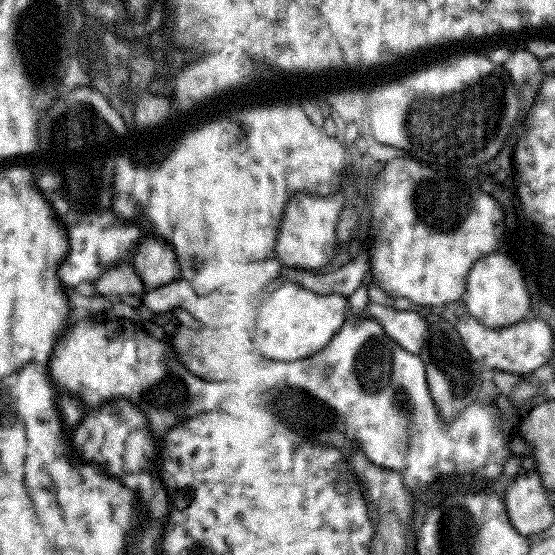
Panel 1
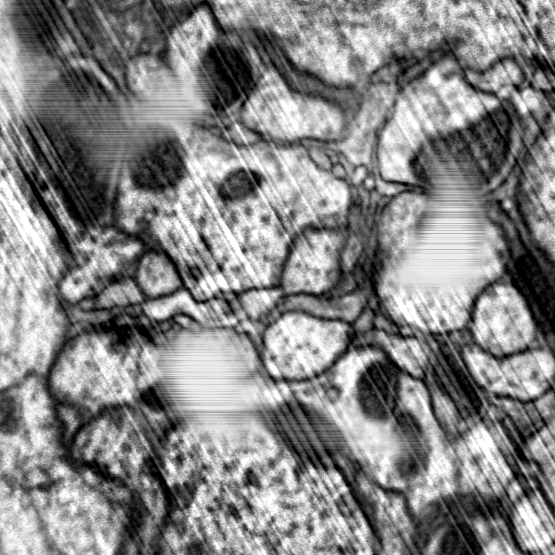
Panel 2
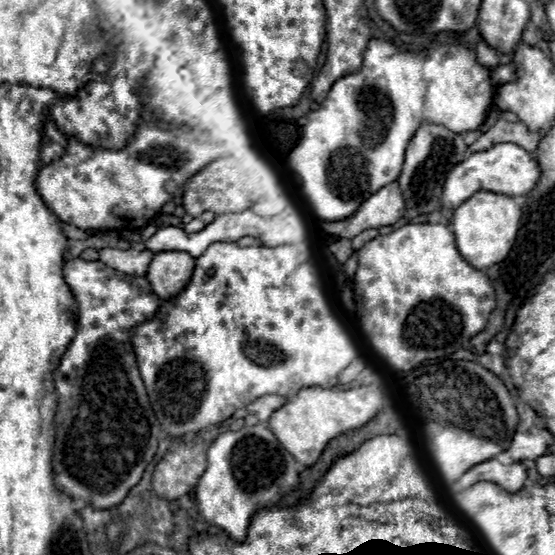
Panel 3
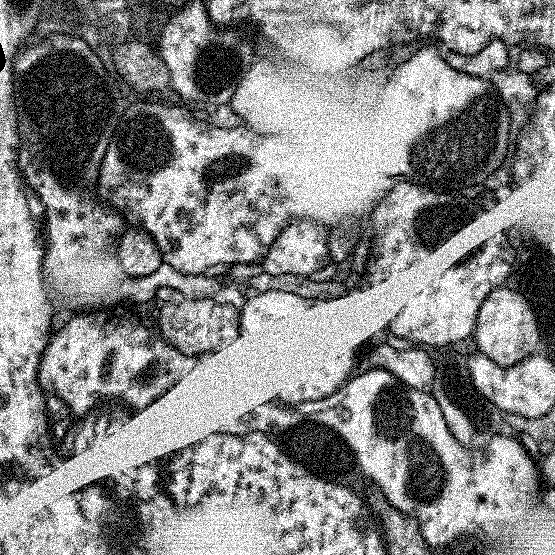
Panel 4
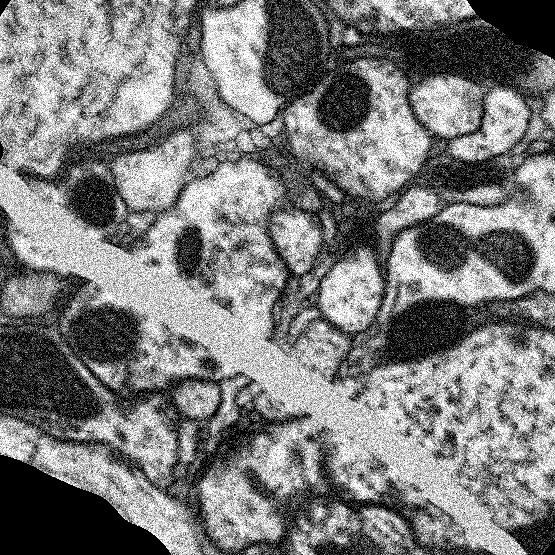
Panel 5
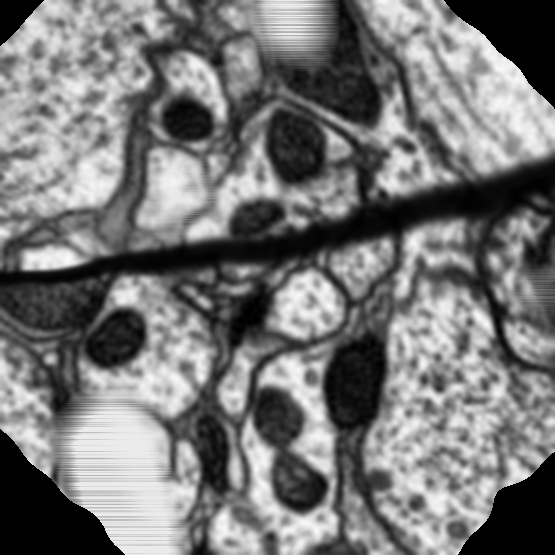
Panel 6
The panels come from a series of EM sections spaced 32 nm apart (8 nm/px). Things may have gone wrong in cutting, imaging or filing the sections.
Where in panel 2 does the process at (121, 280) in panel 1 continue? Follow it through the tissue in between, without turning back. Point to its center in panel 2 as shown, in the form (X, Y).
(123, 294)

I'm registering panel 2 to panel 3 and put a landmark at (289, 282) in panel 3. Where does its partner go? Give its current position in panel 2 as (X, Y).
(267, 252)

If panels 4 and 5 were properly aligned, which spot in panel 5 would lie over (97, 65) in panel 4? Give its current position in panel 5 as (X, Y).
(4, 330)

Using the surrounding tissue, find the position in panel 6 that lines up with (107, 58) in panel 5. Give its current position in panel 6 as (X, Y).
(49, 148)

